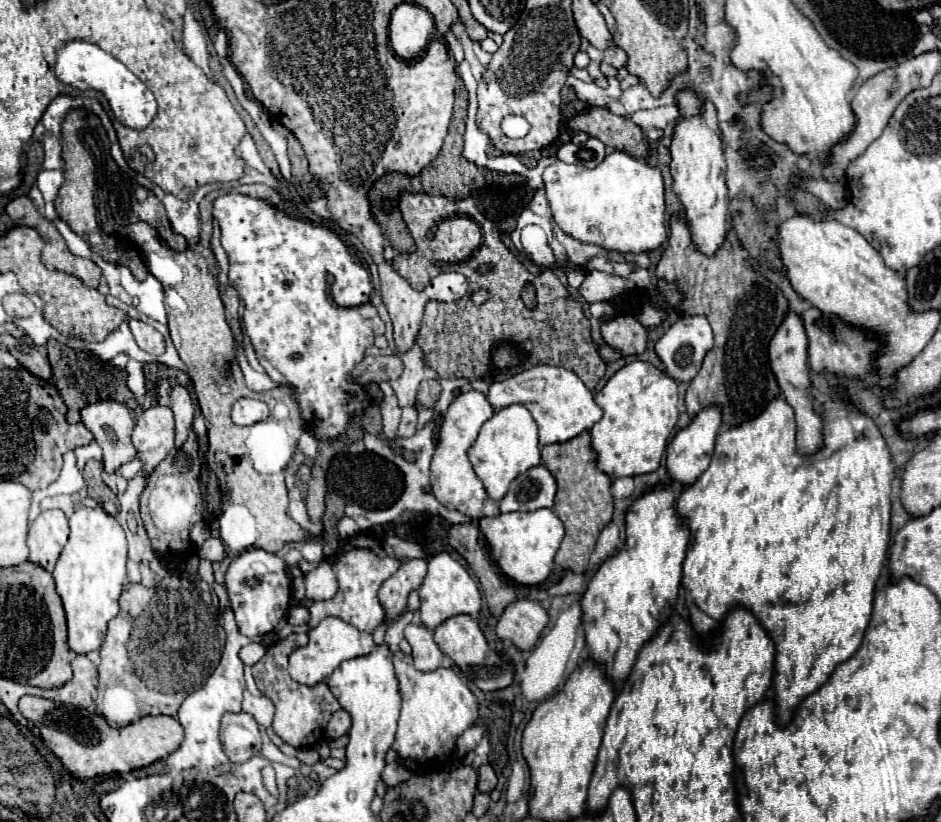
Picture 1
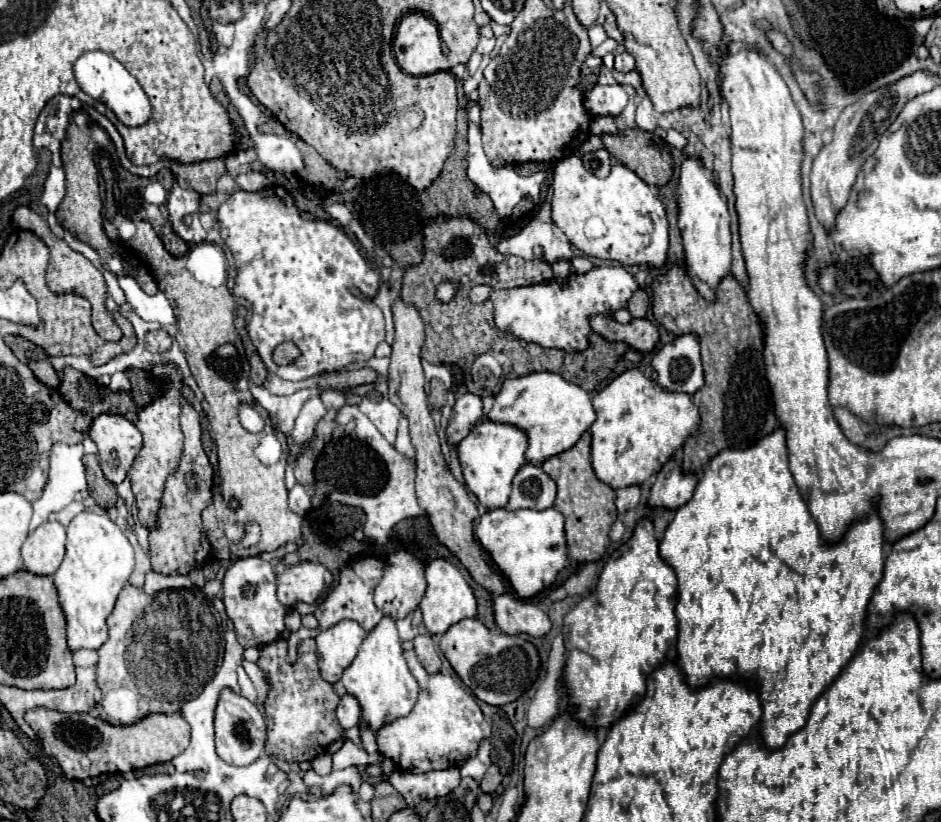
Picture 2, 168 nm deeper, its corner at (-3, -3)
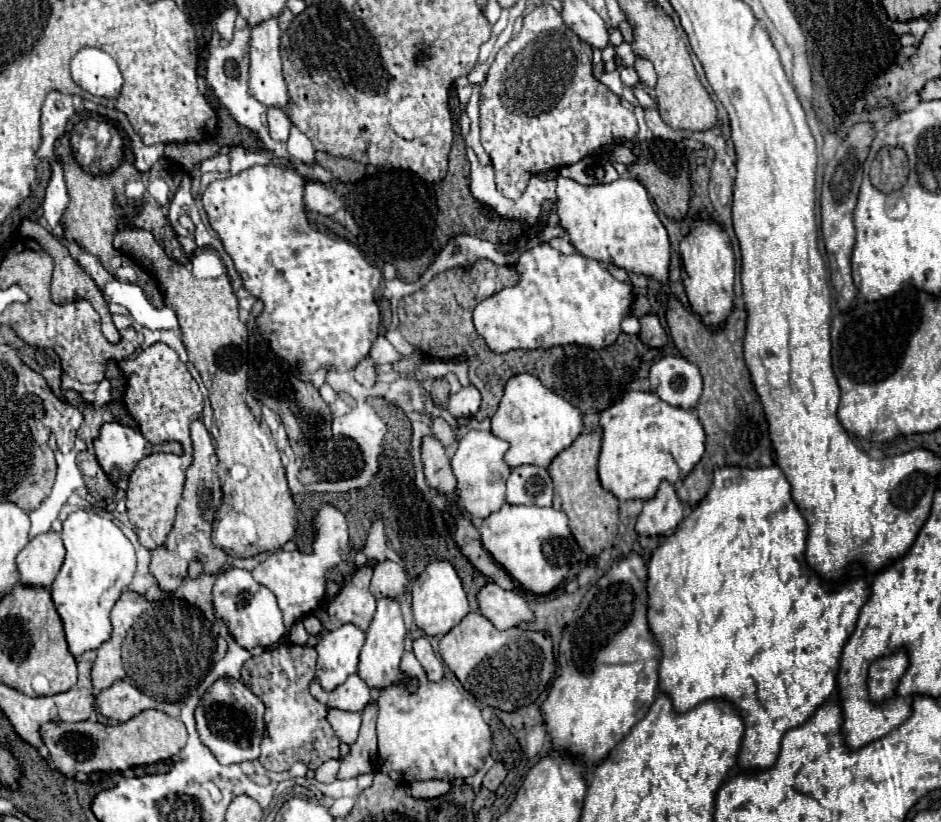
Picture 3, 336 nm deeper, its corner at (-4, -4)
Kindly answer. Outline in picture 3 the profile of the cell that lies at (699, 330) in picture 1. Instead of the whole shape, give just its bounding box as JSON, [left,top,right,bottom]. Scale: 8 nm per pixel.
[649,356,703,408]

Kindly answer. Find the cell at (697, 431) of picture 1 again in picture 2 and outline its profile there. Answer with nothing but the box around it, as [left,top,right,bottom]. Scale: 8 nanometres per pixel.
[648,461,696,509]

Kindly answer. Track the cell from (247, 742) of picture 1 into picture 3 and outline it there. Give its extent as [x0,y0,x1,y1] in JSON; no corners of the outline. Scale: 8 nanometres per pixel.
[195,678,265,764]

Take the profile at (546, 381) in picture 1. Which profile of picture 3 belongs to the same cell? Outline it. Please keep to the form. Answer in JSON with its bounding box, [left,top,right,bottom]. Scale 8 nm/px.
[491,374,583,468]

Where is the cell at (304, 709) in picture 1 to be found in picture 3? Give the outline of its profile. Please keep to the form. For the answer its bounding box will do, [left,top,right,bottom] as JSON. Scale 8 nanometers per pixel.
[243,644,339,770]

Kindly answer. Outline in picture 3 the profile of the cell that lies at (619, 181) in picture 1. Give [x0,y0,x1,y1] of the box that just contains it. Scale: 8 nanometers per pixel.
[557,176,669,282]

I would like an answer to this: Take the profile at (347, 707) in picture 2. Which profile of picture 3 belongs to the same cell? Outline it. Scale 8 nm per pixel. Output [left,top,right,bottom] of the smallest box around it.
[311,674,369,712]

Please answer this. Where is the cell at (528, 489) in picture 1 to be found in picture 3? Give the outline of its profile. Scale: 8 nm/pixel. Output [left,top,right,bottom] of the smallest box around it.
[507,466,553,504]

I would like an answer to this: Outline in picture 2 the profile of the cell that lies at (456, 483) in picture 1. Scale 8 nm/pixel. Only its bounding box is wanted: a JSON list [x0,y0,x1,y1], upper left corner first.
[448,395,482,445]

